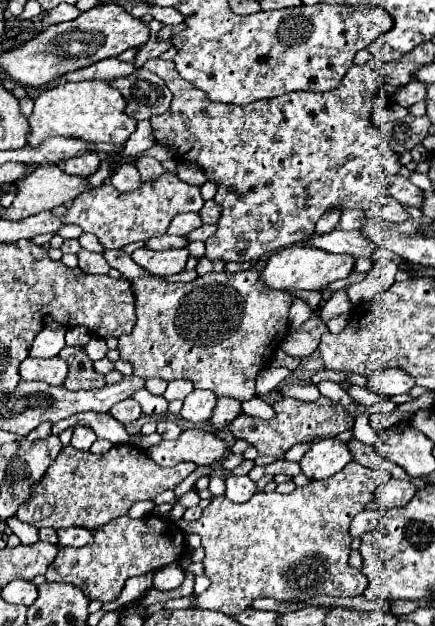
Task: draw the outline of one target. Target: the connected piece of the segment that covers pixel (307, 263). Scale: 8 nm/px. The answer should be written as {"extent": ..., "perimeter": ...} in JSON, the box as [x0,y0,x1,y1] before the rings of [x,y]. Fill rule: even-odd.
{"extent":[262,244,354,290],"perimeter":[[[306,244],[288,246],[276,254],[272,254],[262,270],[262,282],[270,290],[322,290],[330,282],[338,278],[346,278],[354,270],[354,258],[350,254],[328,254],[326,250],[318,250]]]}

